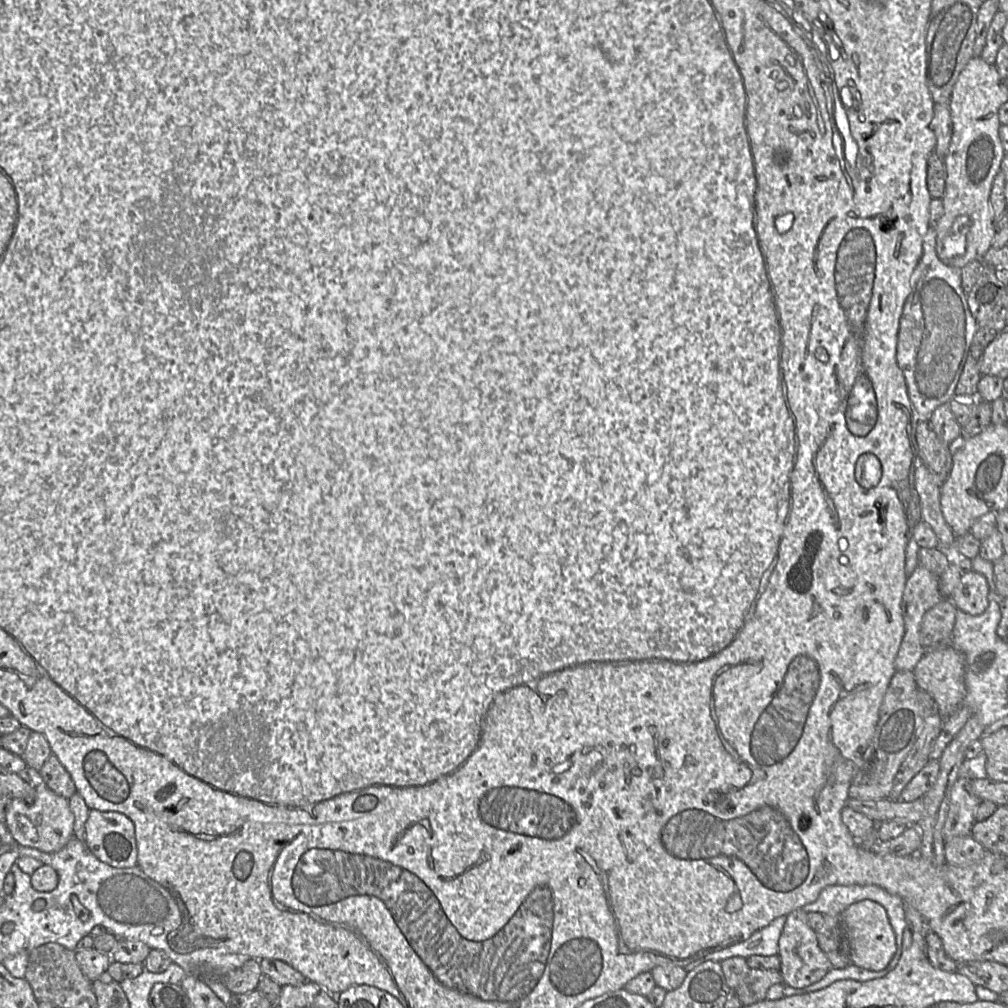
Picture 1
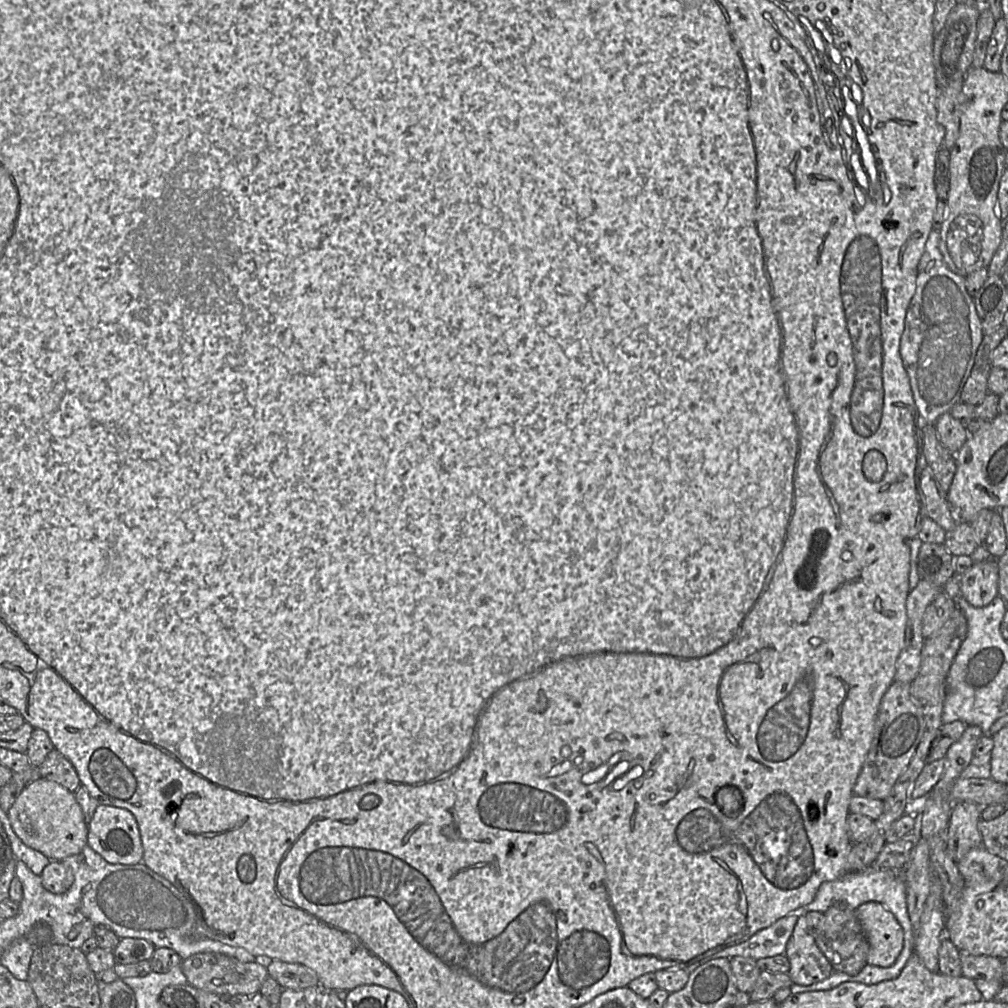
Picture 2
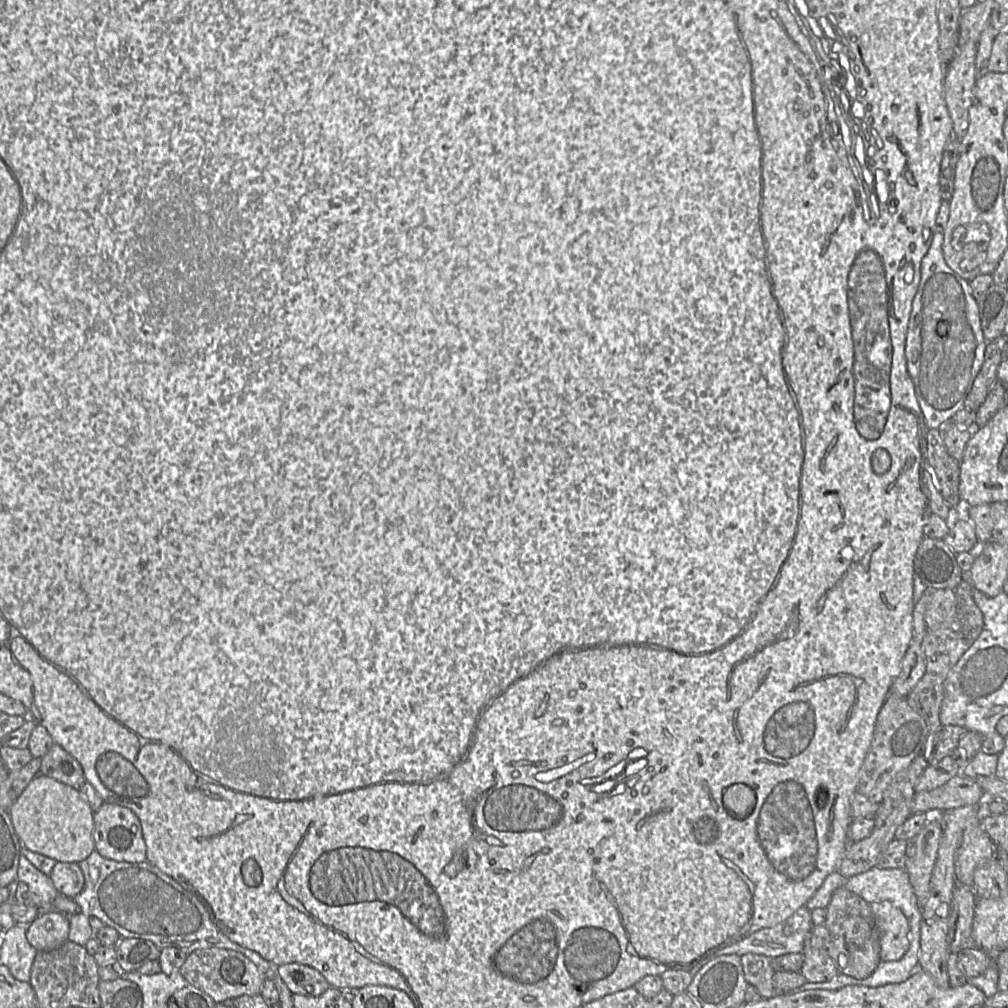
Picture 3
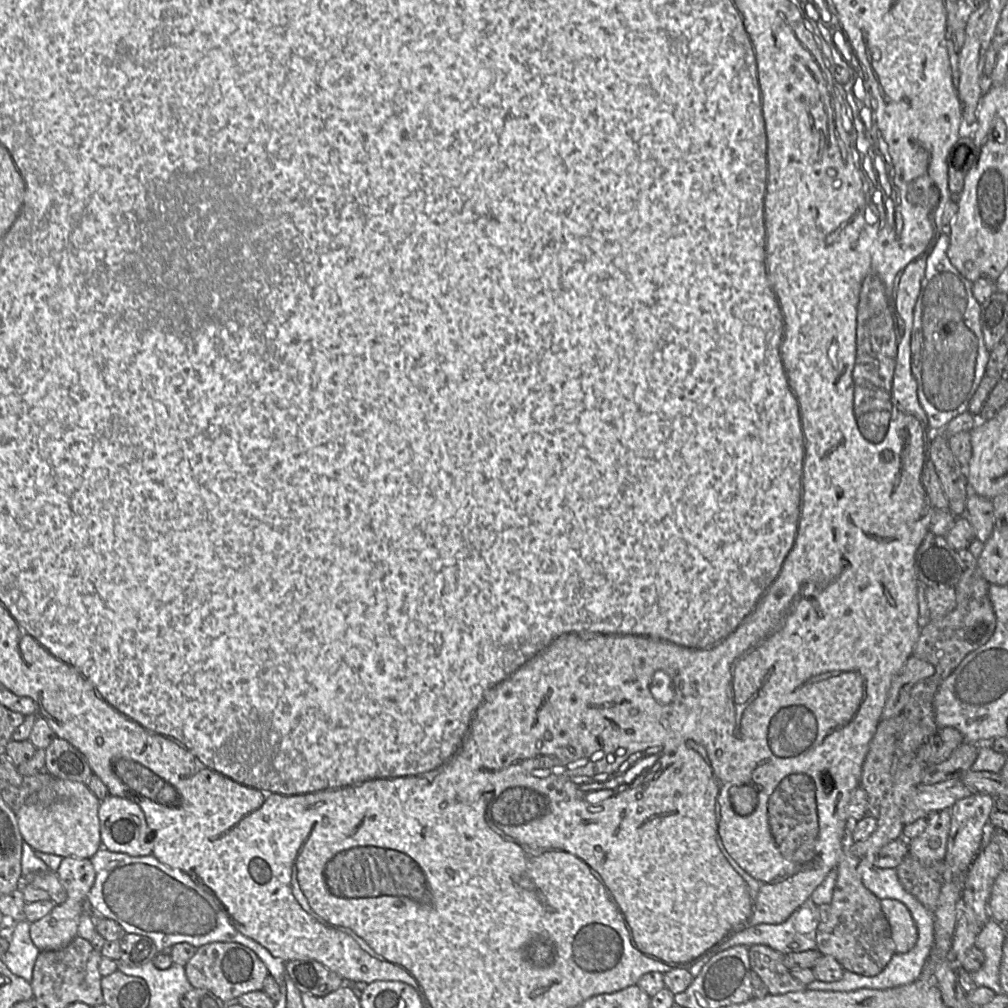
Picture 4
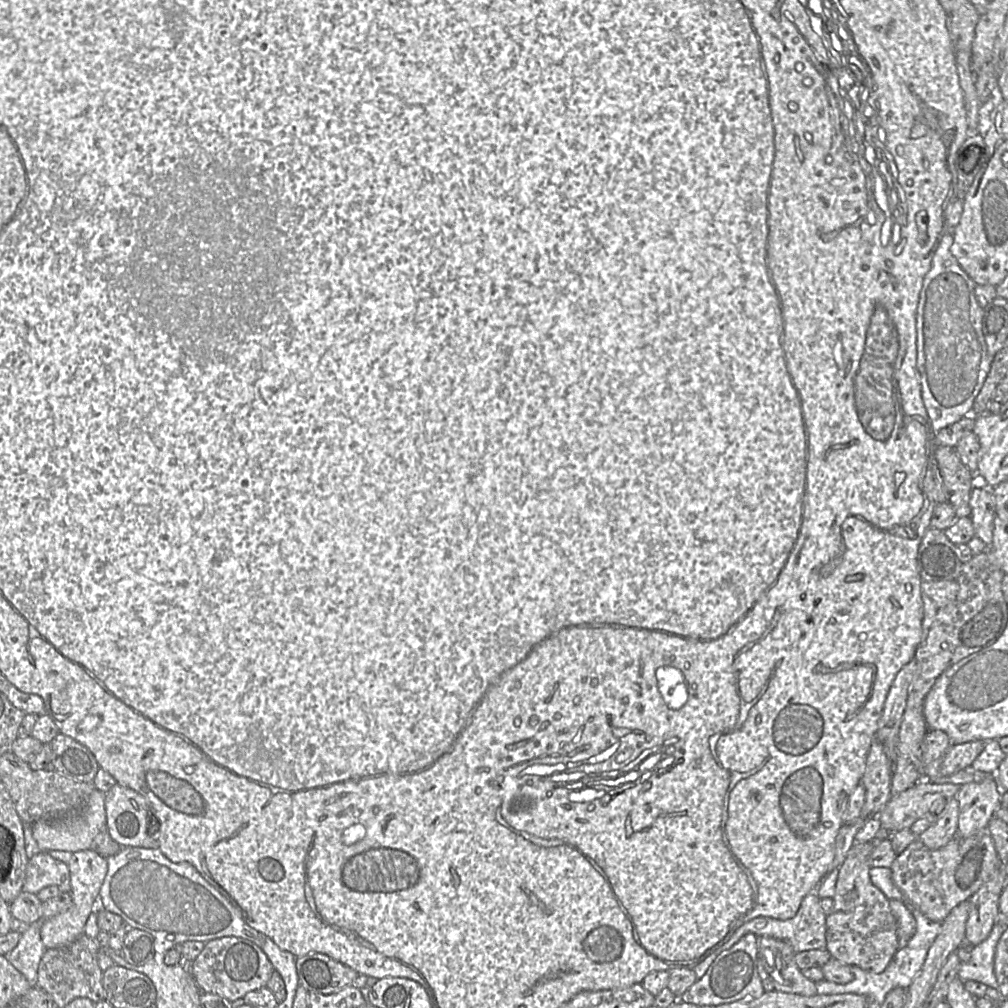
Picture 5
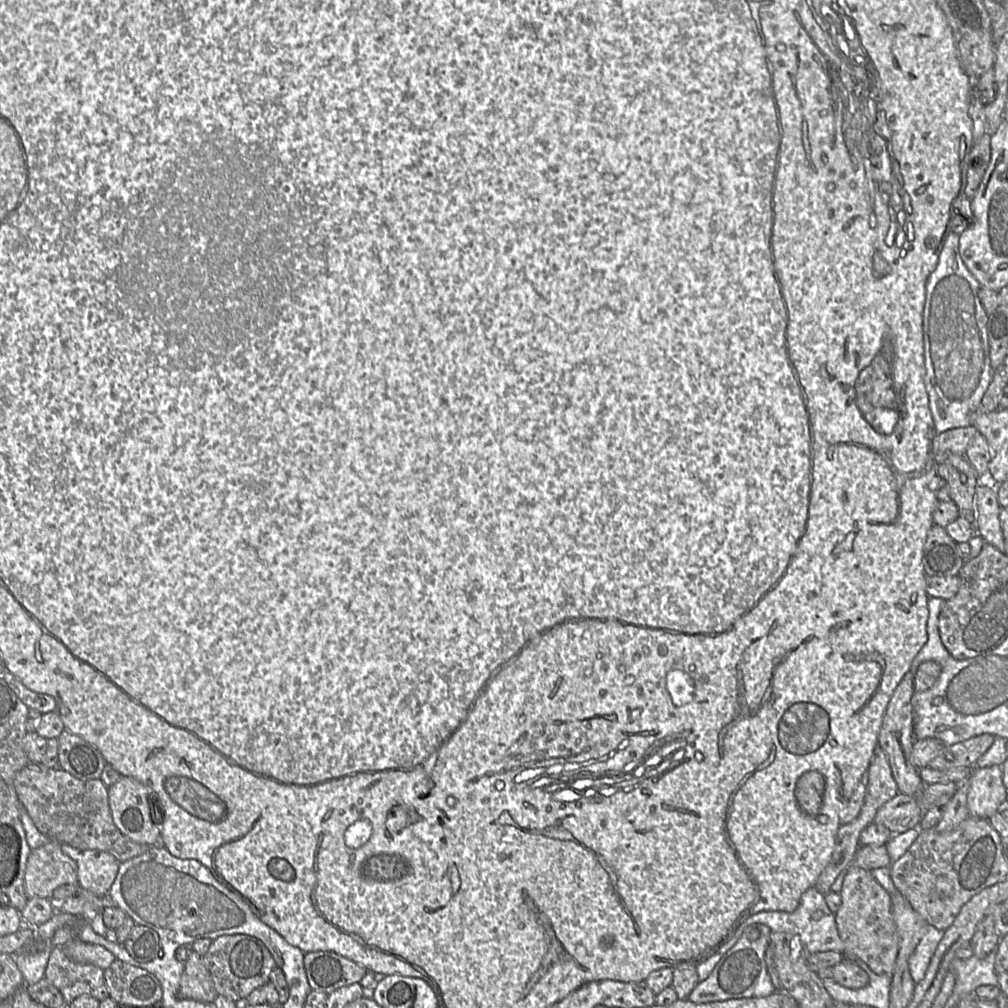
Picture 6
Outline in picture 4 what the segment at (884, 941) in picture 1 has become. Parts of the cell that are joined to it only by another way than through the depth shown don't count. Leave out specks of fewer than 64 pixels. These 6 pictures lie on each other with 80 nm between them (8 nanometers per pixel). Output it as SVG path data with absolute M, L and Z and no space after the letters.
M894 899L881 900L881 909L891 928L895 953L910 951L917 942L918 933L909 909L902 902Z

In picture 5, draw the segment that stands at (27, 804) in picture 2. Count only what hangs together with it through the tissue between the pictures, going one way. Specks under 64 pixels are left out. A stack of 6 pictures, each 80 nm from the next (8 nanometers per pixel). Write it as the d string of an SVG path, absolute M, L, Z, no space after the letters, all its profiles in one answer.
M95 788L79 814L60 819L37 821L31 826L33 837L42 851L63 850L75 853L91 849L95 837L107 830L105 793Z

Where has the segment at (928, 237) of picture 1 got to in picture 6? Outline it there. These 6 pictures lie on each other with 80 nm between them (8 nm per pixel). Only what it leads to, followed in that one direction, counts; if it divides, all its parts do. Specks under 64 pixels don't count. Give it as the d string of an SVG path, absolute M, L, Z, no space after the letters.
M949 231L937 266L927 279L923 309L924 384L937 433L971 425L971 414L980 409L983 394L992 379L987 334L988 315L978 298L980 287L959 254L959 234Z

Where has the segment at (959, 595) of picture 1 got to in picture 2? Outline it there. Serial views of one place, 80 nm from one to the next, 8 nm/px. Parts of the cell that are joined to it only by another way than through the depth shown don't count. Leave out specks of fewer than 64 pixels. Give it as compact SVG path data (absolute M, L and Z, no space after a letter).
M997 559L973 563L960 576L960 594L973 607L988 606L998 596Z

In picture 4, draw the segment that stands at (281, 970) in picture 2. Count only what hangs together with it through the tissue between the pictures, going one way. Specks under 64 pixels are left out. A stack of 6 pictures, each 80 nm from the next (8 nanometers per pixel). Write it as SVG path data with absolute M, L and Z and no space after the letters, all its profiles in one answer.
M313 959L288 961L285 963L285 969L301 993L313 996L325 996L345 983L340 975Z

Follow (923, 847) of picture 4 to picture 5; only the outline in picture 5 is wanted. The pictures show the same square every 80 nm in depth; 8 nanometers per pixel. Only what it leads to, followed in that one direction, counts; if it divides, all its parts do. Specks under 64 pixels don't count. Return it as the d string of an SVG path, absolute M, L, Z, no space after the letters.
M954 796L949 799L936 822L919 834L917 838L929 849L939 849L957 835L958 819L959 802Z

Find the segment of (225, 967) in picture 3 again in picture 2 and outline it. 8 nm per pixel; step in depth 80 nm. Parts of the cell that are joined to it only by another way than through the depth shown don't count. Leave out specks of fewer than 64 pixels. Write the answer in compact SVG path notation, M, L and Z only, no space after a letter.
M219 953L194 954L182 960L180 966L186 976L187 984L196 989L214 993L219 996L255 994L260 990L268 974L262 961L245 963Z

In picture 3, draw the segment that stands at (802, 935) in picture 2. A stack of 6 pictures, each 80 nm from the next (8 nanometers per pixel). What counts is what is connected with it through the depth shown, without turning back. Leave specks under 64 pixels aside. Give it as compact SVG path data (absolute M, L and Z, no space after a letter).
M811 936L806 939L802 954L804 962L800 973L805 977L806 982L829 982L839 974L830 956L812 946Z

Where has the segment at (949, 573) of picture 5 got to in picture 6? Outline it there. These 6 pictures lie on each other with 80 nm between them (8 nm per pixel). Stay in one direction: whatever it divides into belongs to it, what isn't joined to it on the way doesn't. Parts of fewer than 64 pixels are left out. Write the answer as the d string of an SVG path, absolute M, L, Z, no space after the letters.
M932 525L923 546L922 564L926 576L958 575L963 566L956 543L945 528Z

